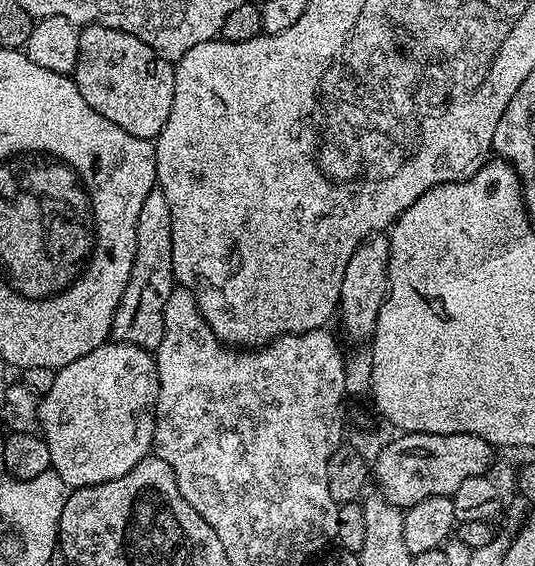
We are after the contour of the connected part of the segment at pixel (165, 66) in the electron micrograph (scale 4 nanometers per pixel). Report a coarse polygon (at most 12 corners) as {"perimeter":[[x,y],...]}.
{"perimeter":[[80,31],[86,105],[134,137],[162,133],[176,68],[130,33]]}

